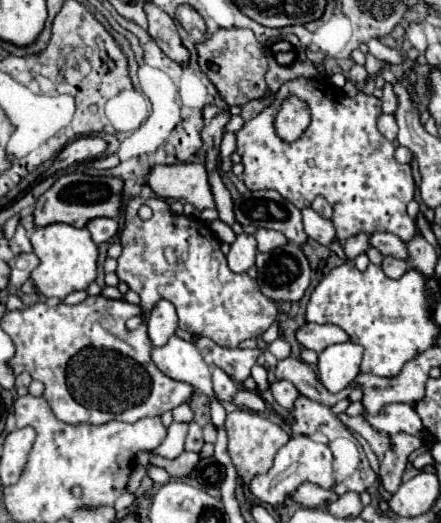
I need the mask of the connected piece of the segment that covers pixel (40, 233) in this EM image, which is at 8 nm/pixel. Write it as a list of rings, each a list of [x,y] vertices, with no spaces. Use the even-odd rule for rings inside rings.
[[[50,224],[46,228],[36,228],[30,236],[34,254],[40,258],[38,268],[32,270],[30,280],[34,282],[38,294],[44,298],[64,300],[74,290],[86,290],[96,280],[96,258],[98,246],[92,242],[86,228],[72,228],[70,224]]]

